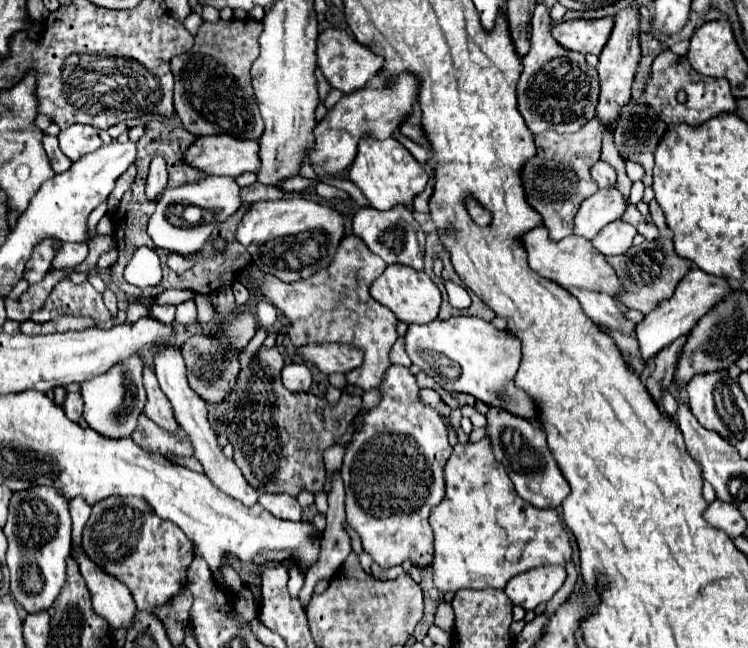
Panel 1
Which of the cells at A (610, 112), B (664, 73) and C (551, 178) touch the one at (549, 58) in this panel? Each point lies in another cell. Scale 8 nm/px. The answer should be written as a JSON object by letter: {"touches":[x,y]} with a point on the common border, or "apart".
{"A":{"touches":[598,91]},"B":"apart","C":{"touches":[565,132]}}

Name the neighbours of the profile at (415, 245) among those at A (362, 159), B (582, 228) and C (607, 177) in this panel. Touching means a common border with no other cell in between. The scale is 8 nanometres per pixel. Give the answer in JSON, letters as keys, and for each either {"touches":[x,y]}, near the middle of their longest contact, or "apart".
{"A":{"touches":[392,207]},"B":"apart","C":"apart"}

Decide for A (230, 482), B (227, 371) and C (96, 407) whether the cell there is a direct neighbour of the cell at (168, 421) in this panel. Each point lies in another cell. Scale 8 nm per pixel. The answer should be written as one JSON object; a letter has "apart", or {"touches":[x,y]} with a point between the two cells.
{"A":{"touches":[165,396]},"B":"apart","C":{"touches":[144,388]}}

